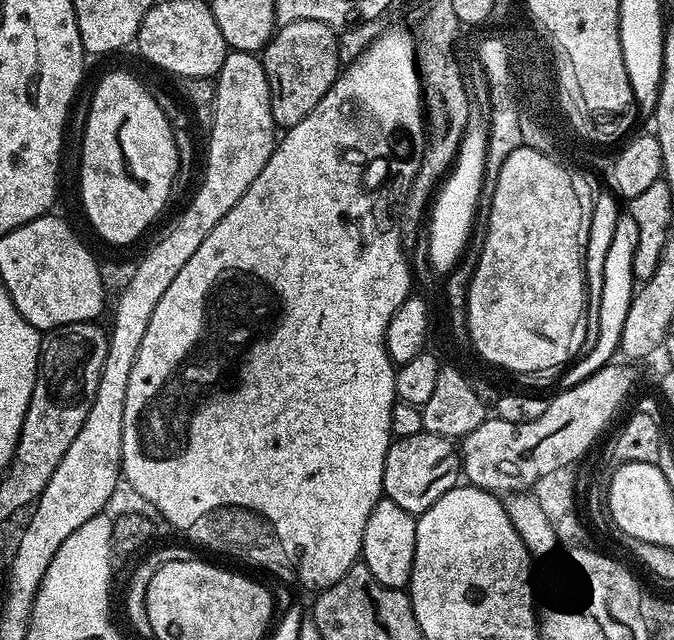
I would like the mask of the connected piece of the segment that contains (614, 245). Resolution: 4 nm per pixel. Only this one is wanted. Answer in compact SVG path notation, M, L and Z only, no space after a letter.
M630 214L621 215L617 225L614 226L614 238L611 239L610 250L606 253L603 267L601 301L598 305L598 342L594 342L593 348L583 353L584 360L578 361L576 365L573 363L567 369L569 372L565 374L563 383L569 388L578 386L578 382L593 376L615 357L612 355L617 355L622 338L622 325L626 323L626 313L630 310L634 291L632 267L634 266L634 250L637 246L638 222L634 222Z

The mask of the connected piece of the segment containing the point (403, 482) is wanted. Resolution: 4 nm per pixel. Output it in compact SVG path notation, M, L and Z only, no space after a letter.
M425 431L397 437L388 448L383 464L383 493L387 499L397 502L402 510L417 516L457 485L459 468L459 455L447 437Z

